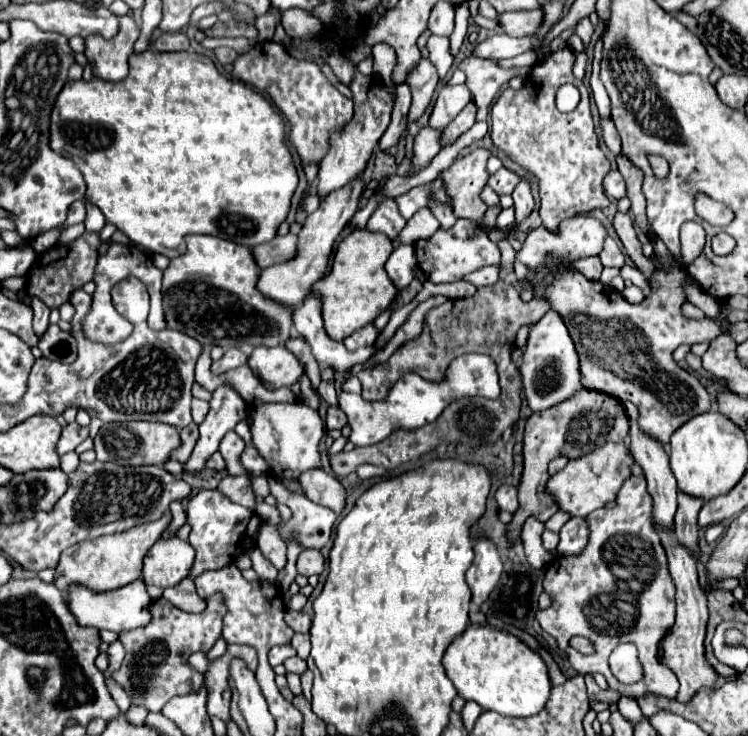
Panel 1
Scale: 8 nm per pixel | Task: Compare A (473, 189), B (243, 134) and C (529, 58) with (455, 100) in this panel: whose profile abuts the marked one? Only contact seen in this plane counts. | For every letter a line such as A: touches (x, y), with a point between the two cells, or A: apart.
A: apart
B: apart
C: apart

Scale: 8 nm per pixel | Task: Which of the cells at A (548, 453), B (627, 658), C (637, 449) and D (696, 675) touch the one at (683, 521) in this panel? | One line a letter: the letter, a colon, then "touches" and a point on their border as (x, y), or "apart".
A: apart
B: apart
C: touches (675, 511)
D: touches (685, 545)

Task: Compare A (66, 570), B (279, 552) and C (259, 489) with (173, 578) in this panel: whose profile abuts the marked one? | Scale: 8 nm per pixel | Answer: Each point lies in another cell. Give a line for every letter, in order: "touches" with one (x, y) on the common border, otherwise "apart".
A: touches (145, 555)
B: apart
C: apart

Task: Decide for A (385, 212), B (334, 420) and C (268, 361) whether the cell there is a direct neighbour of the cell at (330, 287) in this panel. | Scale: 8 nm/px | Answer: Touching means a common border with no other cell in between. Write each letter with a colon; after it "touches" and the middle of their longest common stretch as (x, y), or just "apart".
A: touches (382, 233)
B: apart
C: apart

